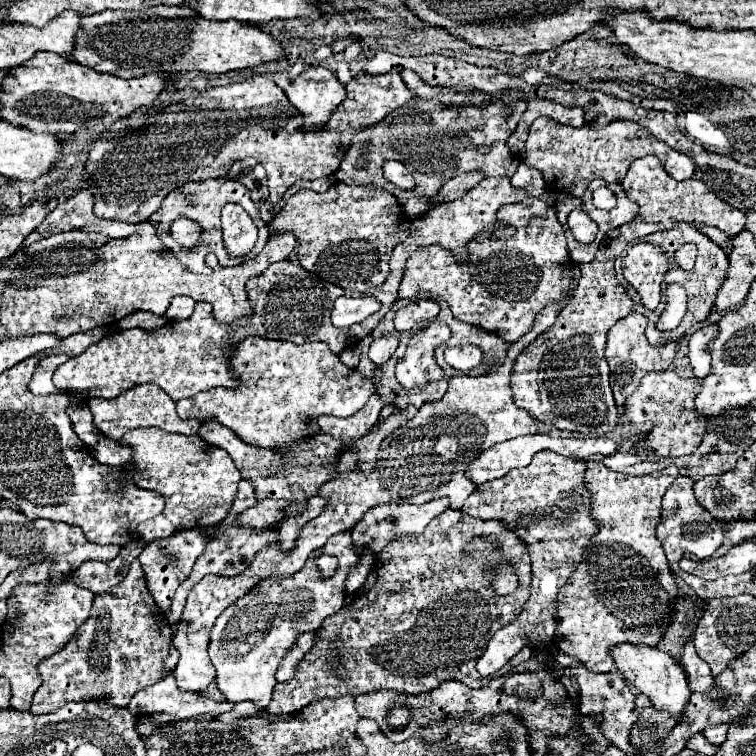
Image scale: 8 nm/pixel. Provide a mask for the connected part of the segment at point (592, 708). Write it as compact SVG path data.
M551 649L551 653L553 653L555 663L557 663L565 673L573 675L573 677L579 681L579 697L581 697L579 713L585 715L585 717L589 715L589 717L593 717L593 719L603 717L603 719L597 723L597 727L601 729L601 733L605 735L605 739L607 739L611 745L615 745L617 749L621 749L621 751L625 751L625 753L629 753L629 755L637 753L637 751L629 745L629 729L631 729L631 725L633 725L633 721L635 721L635 717L633 717L633 713L631 713L631 711L633 711L635 693L629 689L627 681L625 681L623 677L619 677L617 673L605 673L605 675L593 673L591 669L587 669L587 665L581 665L577 659L573 659L573 657L561 653L559 649Z

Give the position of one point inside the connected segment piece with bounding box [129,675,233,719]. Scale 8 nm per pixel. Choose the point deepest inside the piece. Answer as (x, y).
(163, 697)

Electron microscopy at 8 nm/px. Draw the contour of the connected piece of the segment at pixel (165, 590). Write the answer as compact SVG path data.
M197 527L197 529L187 529L187 531L181 531L181 533L173 533L171 537L165 537L165 539L155 539L155 541L145 545L139 561L141 561L143 571L145 571L147 589L151 591L151 595L155 597L155 603L163 611L169 609L171 599L175 595L175 589L189 575L197 557L205 551L205 533L209 533L209 527Z

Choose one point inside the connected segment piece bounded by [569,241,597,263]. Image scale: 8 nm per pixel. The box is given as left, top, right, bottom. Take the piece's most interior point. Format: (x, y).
(582, 254)

